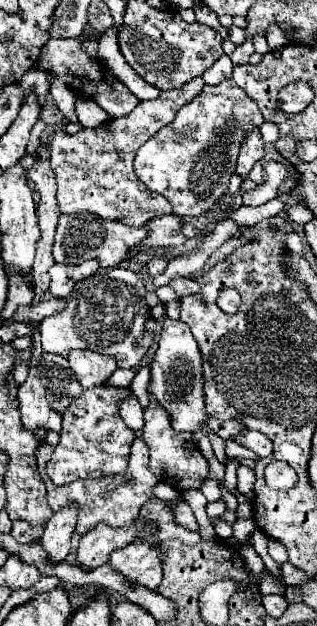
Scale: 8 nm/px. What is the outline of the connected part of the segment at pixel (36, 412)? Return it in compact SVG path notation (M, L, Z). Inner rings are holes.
M27 321L27 325L31 327L31 361L29 361L29 379L19 385L19 411L21 411L21 421L23 427L29 431L35 431L39 427L47 427L47 419L49 419L49 403L45 399L45 387L41 385L39 379L39 359L43 355L41 351L41 335L39 335L39 323L35 321Z

